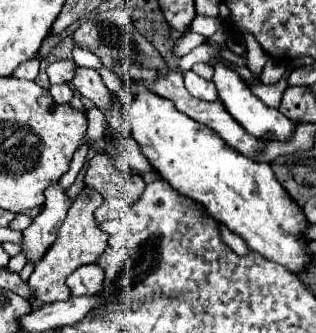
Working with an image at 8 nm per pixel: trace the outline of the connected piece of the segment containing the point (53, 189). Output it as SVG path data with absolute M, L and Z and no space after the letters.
M53 183L45 191L45 207L39 217L33 219L33 223L23 231L23 253L27 257L27 263L35 265L41 261L43 253L53 245L57 239L59 225L63 223L67 211L71 207L69 197L59 187L59 183Z

